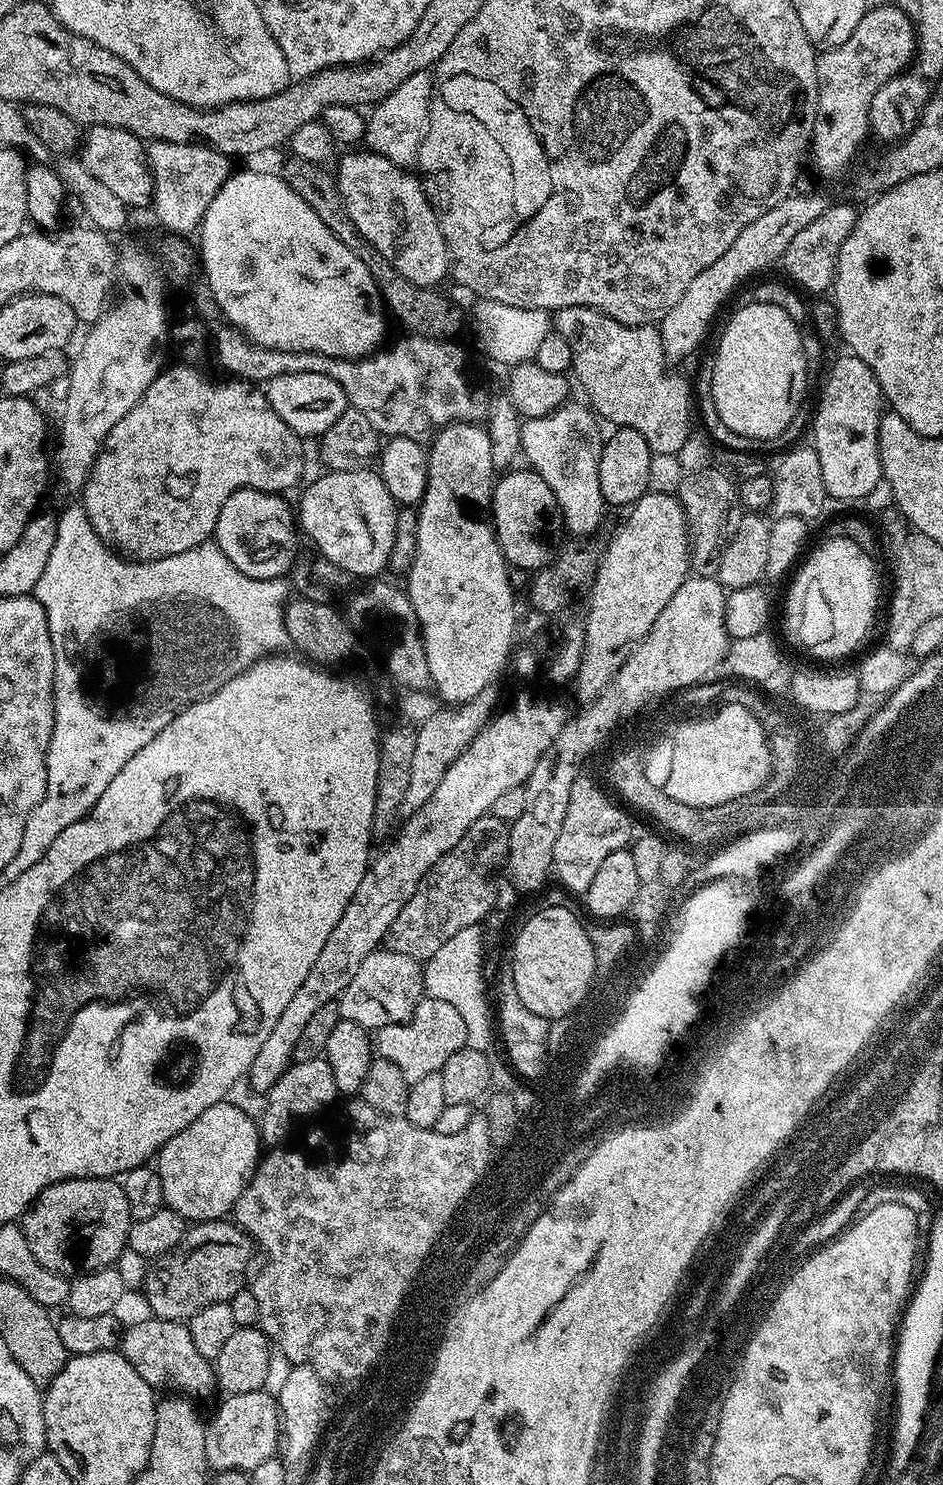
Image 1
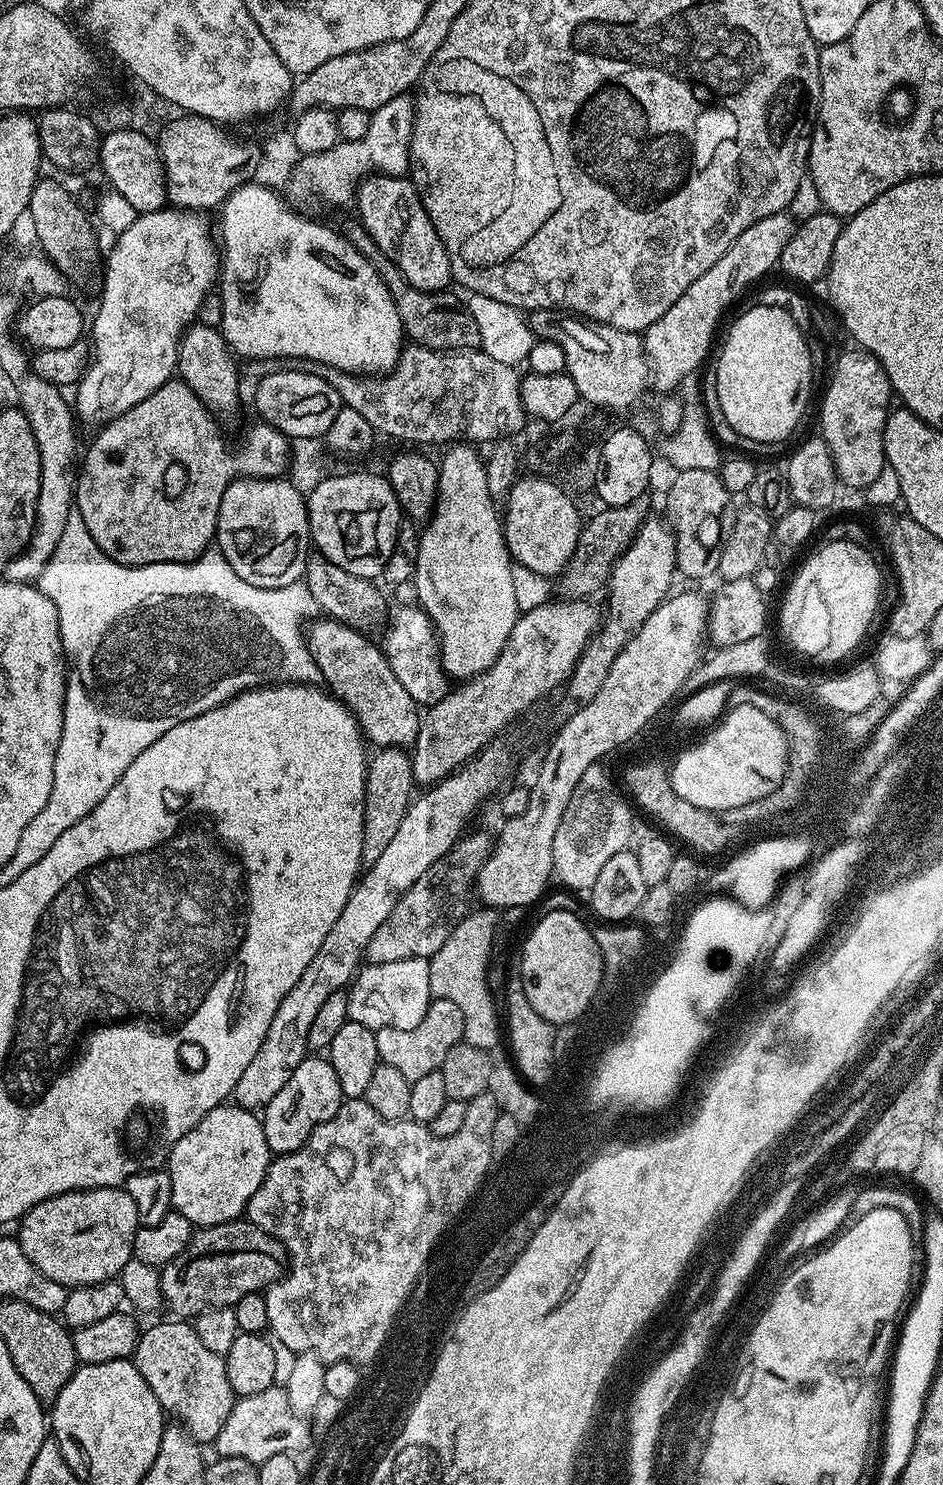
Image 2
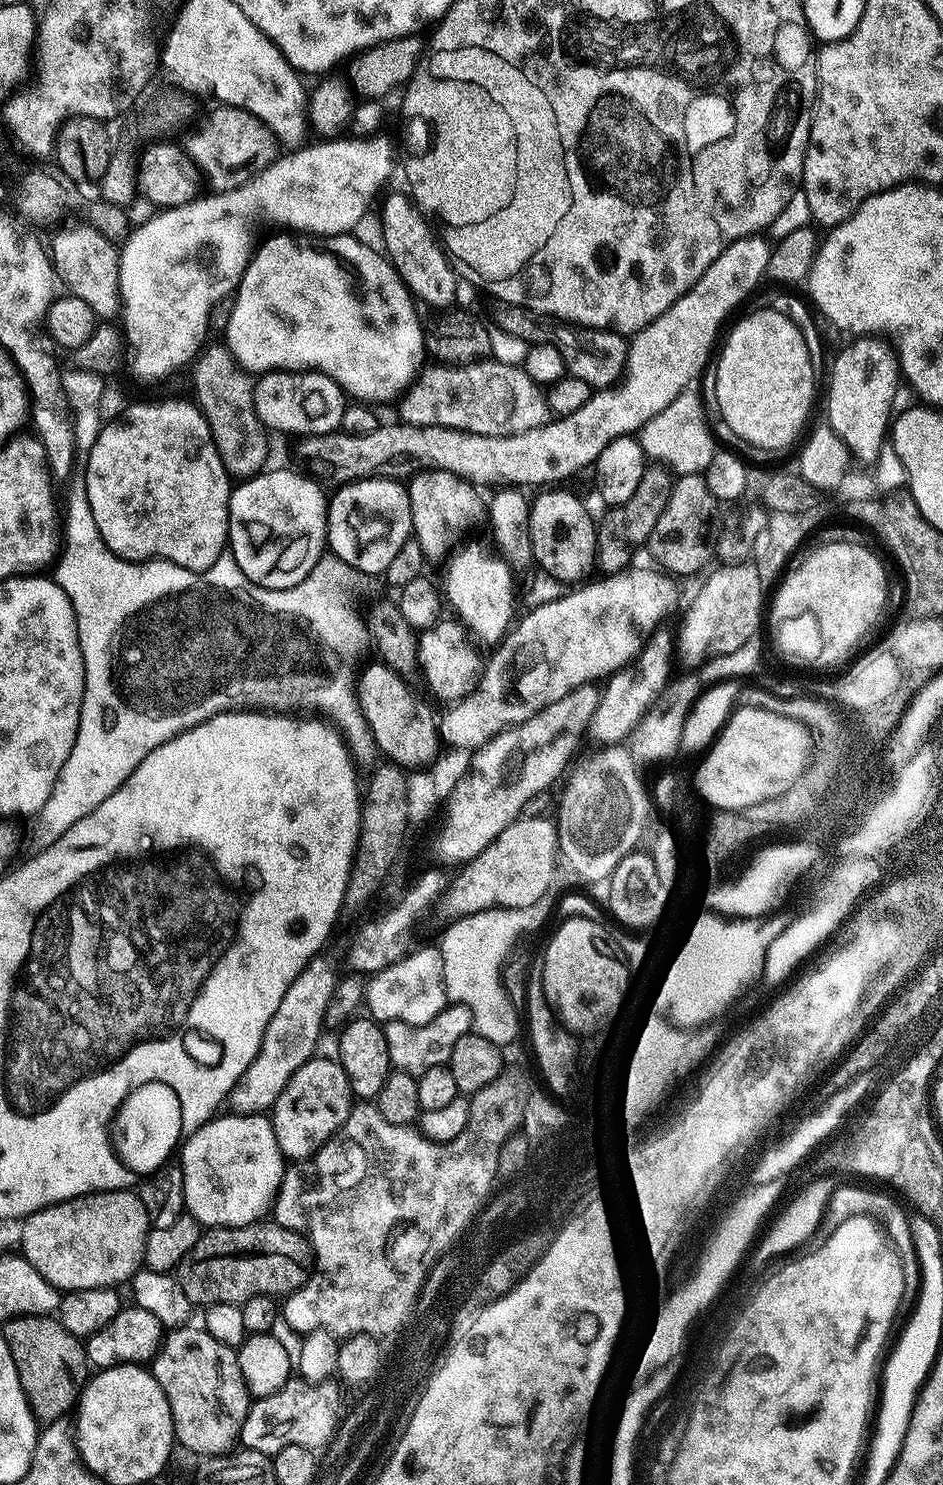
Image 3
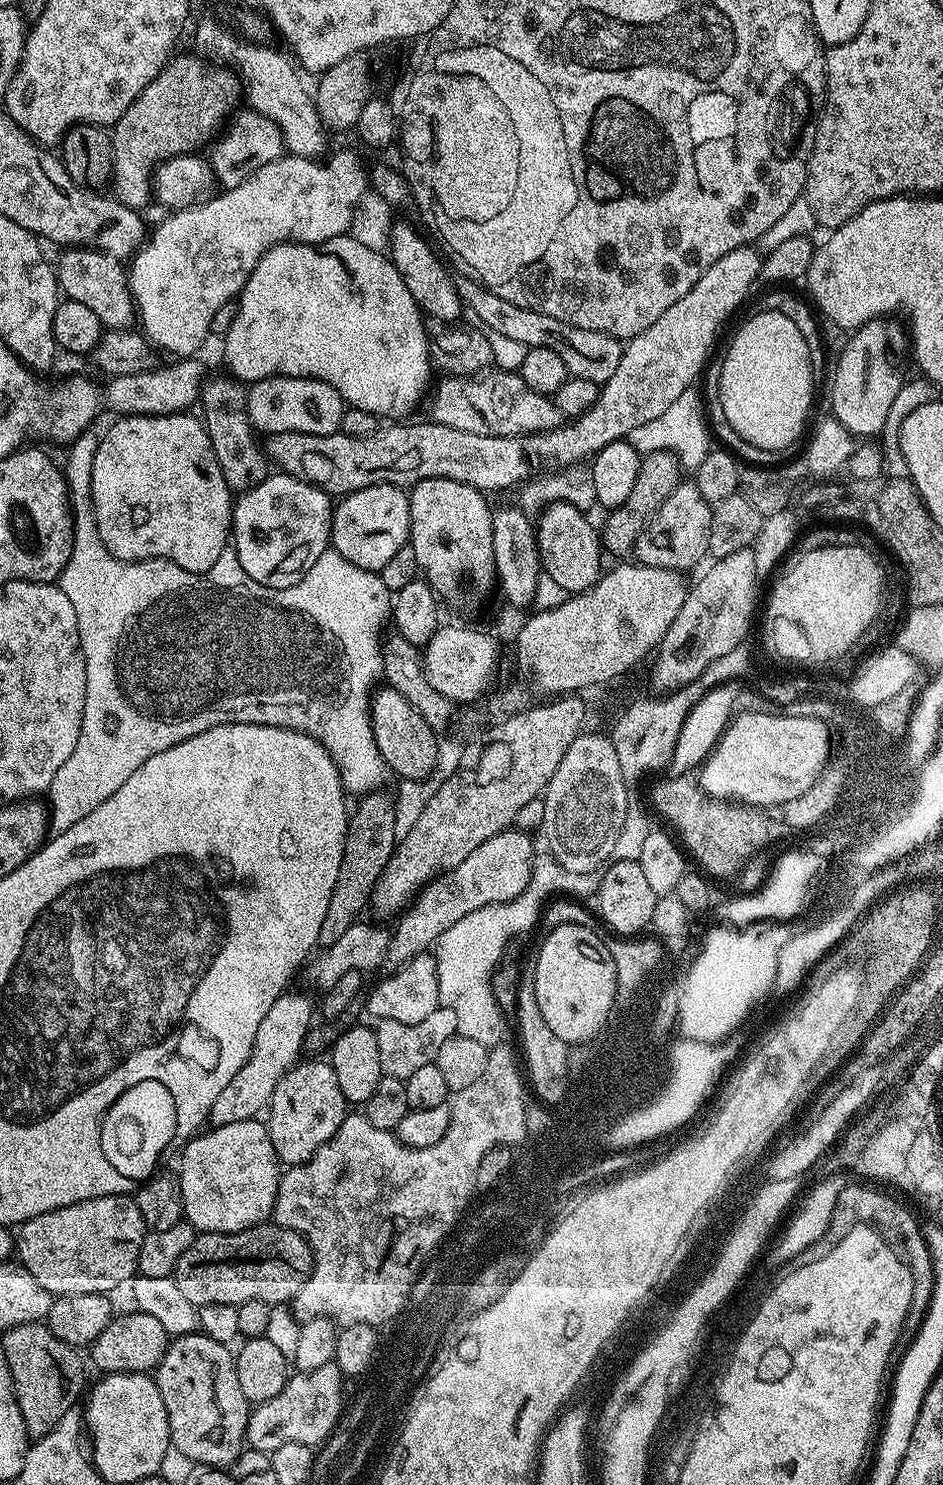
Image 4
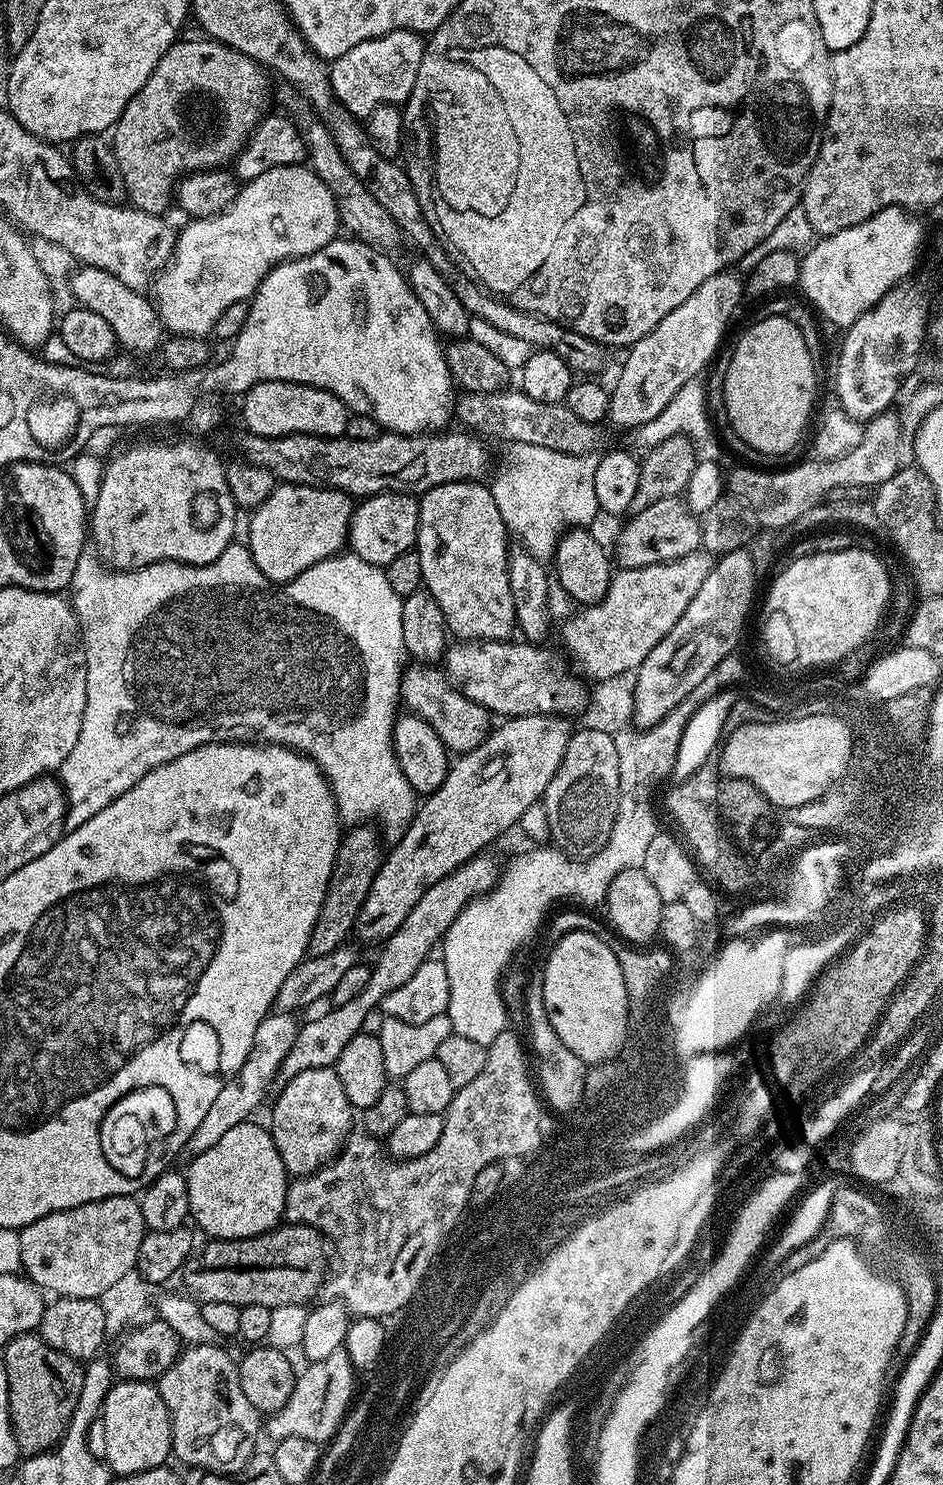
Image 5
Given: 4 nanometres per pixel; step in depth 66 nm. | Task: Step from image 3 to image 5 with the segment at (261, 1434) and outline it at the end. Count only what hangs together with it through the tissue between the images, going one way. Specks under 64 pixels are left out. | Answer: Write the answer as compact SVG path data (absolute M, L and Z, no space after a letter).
M344 1350L336 1351L322 1358L321 1361L314 1361L307 1365L305 1372L301 1371L296 1378L296 1385L290 1394L290 1398L286 1402L286 1406L282 1406L274 1414L269 1415L266 1420L266 1432L272 1435L273 1441L282 1438L310 1438L317 1442L331 1441L333 1436L339 1430L344 1421L344 1417L348 1414L350 1405L354 1400L354 1392L352 1394L352 1375L354 1369L352 1362Z

